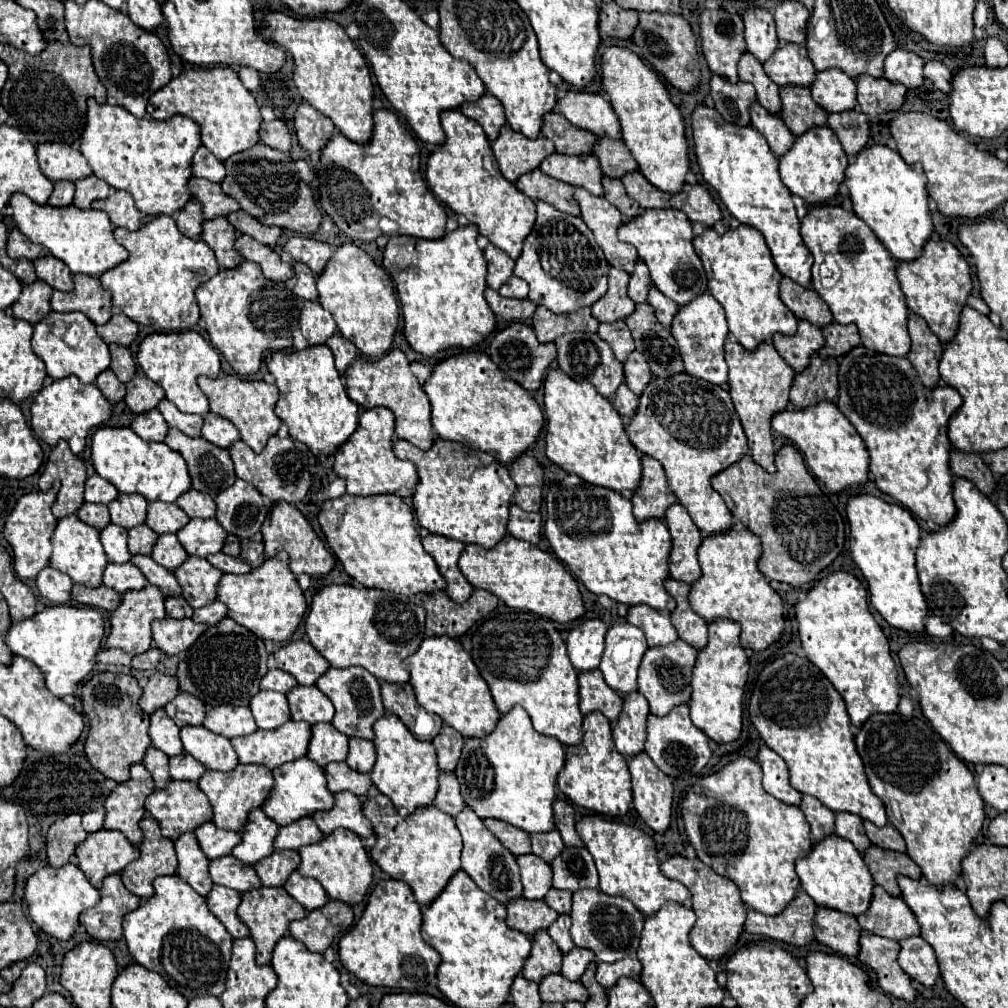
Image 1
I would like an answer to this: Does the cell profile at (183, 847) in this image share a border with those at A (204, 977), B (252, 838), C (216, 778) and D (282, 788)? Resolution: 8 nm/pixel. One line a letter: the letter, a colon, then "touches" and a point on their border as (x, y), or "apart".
A: touches (190, 886)
B: apart
C: apart
D: apart

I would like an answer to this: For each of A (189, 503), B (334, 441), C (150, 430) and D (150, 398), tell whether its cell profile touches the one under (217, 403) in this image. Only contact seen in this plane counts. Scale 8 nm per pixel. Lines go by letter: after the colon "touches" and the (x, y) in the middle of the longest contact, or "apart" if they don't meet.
A: apart
B: touches (275, 404)
C: apart
D: apart

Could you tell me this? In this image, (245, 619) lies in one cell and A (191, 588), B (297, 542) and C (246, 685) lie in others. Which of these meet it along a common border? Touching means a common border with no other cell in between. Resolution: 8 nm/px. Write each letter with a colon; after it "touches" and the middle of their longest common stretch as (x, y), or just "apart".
A: touches (217, 586)
B: touches (288, 562)
C: touches (245, 627)

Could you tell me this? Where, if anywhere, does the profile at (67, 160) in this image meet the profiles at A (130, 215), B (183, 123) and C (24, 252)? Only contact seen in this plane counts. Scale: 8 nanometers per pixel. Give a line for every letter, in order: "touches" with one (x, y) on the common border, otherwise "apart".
A: apart
B: touches (87, 161)
C: apart

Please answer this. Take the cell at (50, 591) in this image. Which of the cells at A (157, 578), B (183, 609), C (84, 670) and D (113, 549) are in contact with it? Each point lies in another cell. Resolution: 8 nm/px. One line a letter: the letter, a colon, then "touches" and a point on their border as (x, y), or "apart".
A: apart
B: apart
C: touches (57, 604)
D: apart

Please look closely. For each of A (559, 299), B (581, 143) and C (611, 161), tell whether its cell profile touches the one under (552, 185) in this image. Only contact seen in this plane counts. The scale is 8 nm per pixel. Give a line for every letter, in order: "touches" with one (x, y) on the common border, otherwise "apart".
A: touches (557, 208)
B: apart
C: apart

